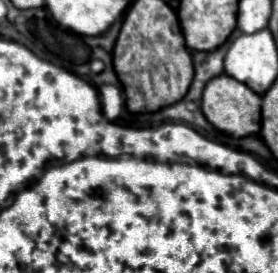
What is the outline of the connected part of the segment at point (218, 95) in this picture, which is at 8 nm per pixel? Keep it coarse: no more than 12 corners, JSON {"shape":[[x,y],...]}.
{"shape":[[228,75],[204,89],[202,113],[234,137],[260,133],[262,97]]}

